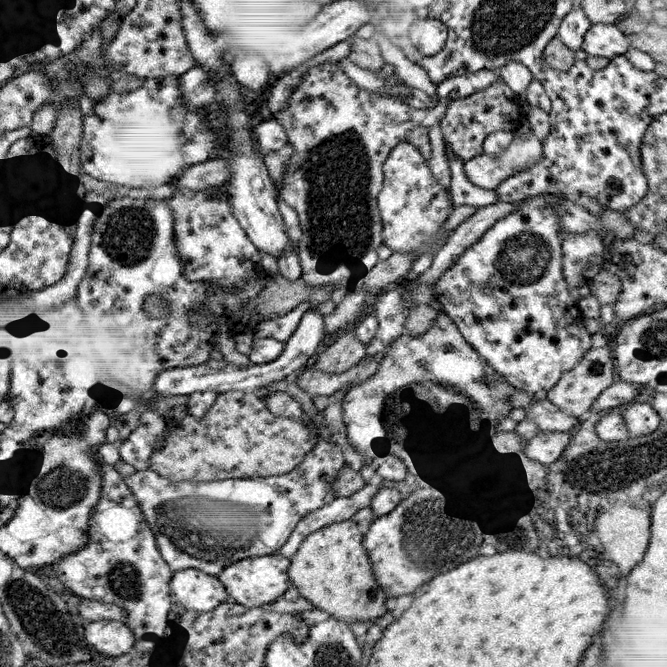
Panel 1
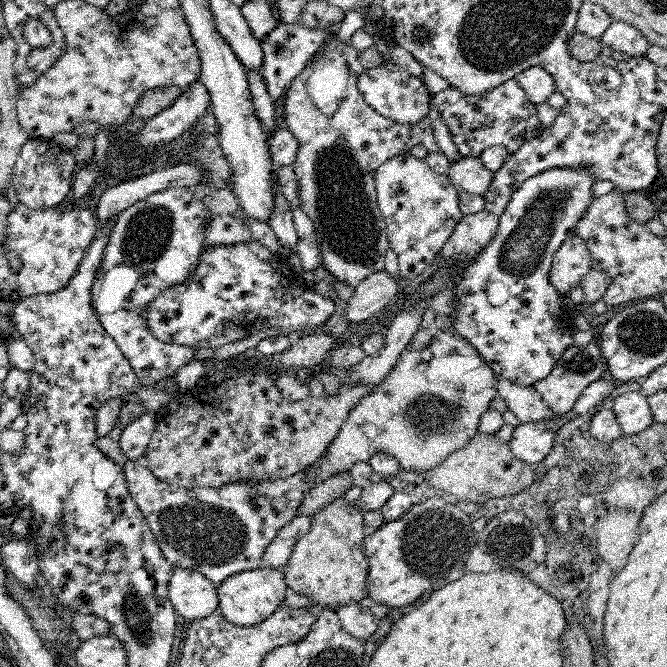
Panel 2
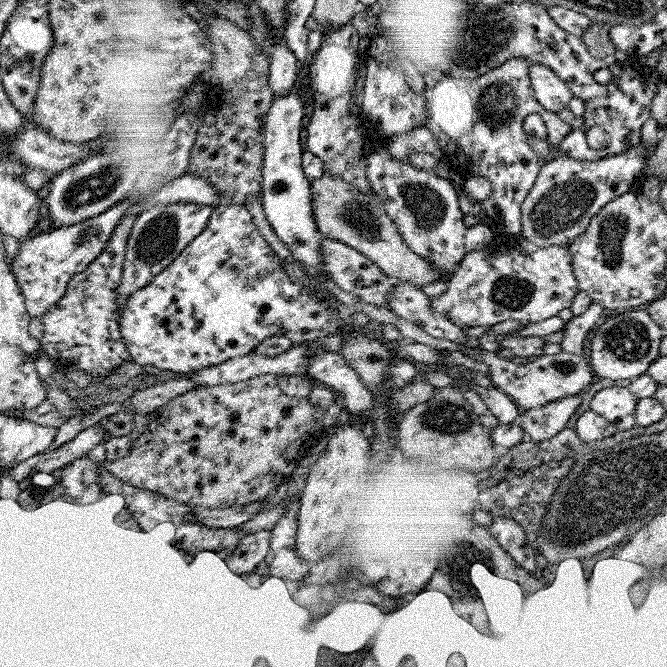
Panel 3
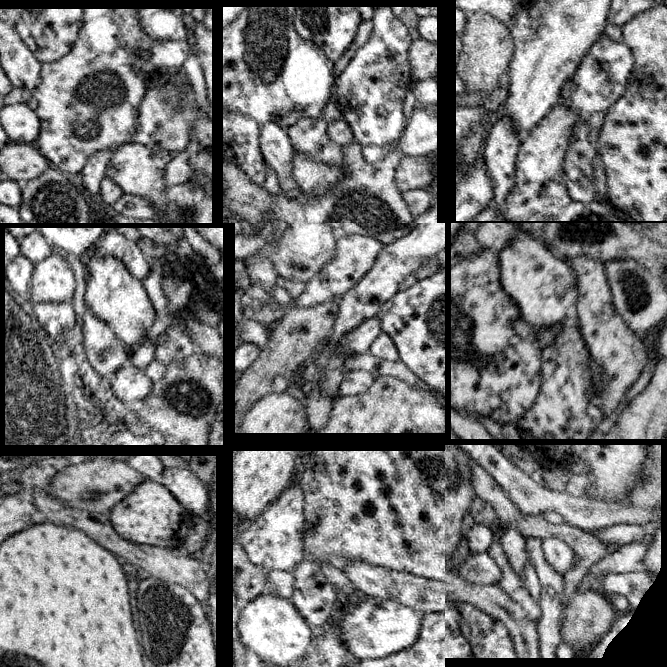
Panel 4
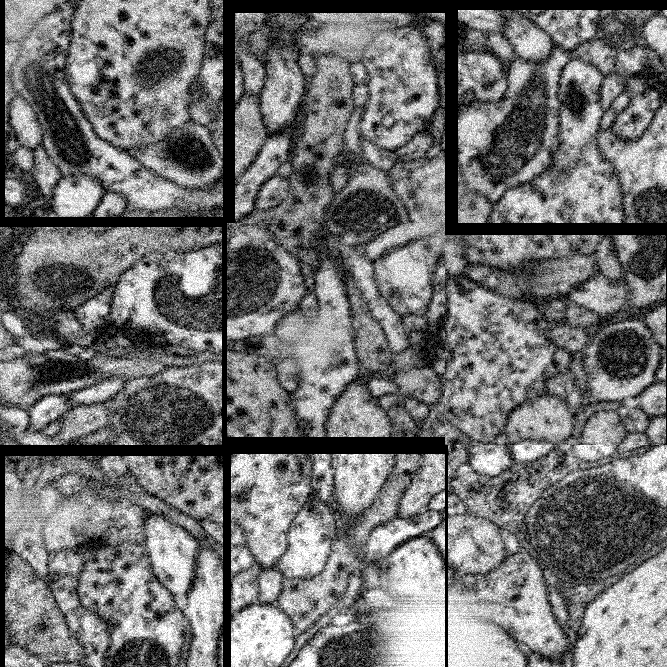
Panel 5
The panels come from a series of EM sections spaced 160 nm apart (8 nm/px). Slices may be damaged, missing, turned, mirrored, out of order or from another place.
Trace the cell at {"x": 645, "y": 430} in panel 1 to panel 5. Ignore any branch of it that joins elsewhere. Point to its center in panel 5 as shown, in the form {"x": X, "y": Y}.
{"x": 605, "y": 432}

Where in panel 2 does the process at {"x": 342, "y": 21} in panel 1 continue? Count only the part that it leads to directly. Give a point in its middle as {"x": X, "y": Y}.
{"x": 290, "y": 47}

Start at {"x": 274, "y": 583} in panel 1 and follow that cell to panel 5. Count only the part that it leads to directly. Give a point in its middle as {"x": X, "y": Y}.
{"x": 259, "y": 639}

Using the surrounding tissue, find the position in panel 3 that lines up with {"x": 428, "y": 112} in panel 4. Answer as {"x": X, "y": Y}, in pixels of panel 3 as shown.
{"x": 336, "y": 75}

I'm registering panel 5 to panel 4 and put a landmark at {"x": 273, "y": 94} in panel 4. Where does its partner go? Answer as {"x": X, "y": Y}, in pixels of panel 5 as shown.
{"x": 496, "y": 159}

